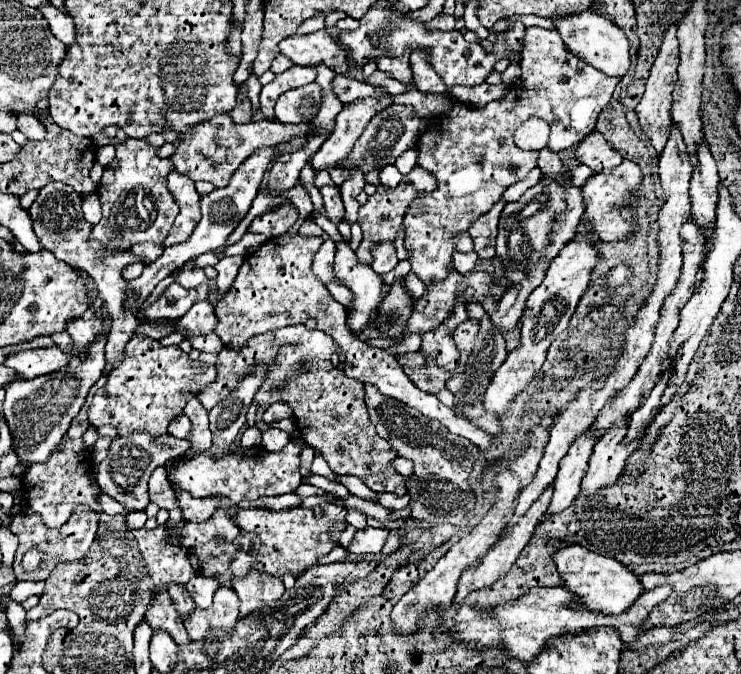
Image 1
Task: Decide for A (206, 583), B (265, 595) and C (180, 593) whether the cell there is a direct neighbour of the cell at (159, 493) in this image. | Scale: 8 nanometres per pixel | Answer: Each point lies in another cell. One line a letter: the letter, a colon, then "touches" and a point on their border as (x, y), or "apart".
A: apart
B: apart
C: apart

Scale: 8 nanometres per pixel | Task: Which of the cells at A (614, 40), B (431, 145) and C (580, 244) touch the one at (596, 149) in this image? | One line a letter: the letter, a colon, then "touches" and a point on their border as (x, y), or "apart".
A: apart
B: touches (586, 136)
C: apart

